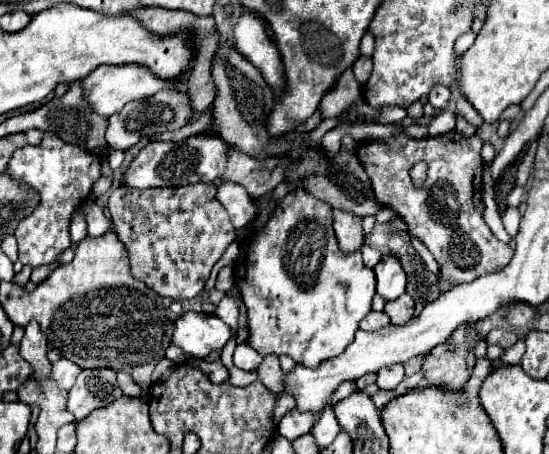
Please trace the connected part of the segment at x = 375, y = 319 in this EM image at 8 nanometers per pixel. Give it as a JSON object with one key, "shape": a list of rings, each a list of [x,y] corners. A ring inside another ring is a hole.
{"shape":[[[370,312],[366,318],[362,318],[360,328],[364,332],[376,332],[376,330],[386,328],[388,324],[390,324],[390,318],[384,312]]]}

